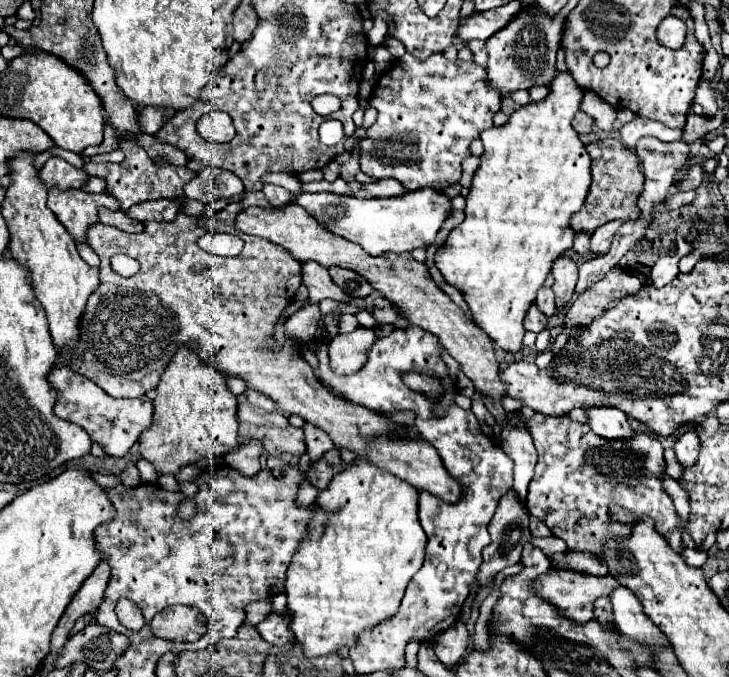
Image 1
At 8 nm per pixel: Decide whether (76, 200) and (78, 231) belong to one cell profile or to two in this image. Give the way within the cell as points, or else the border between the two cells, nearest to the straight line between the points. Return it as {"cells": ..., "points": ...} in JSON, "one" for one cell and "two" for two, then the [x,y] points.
{"cells":"one","points":[[79,216]]}

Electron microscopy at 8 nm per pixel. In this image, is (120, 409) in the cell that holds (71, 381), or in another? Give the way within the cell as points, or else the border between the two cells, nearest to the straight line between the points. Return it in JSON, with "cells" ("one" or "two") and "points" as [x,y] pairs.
{"cells":"one","points":[[95,397]]}

